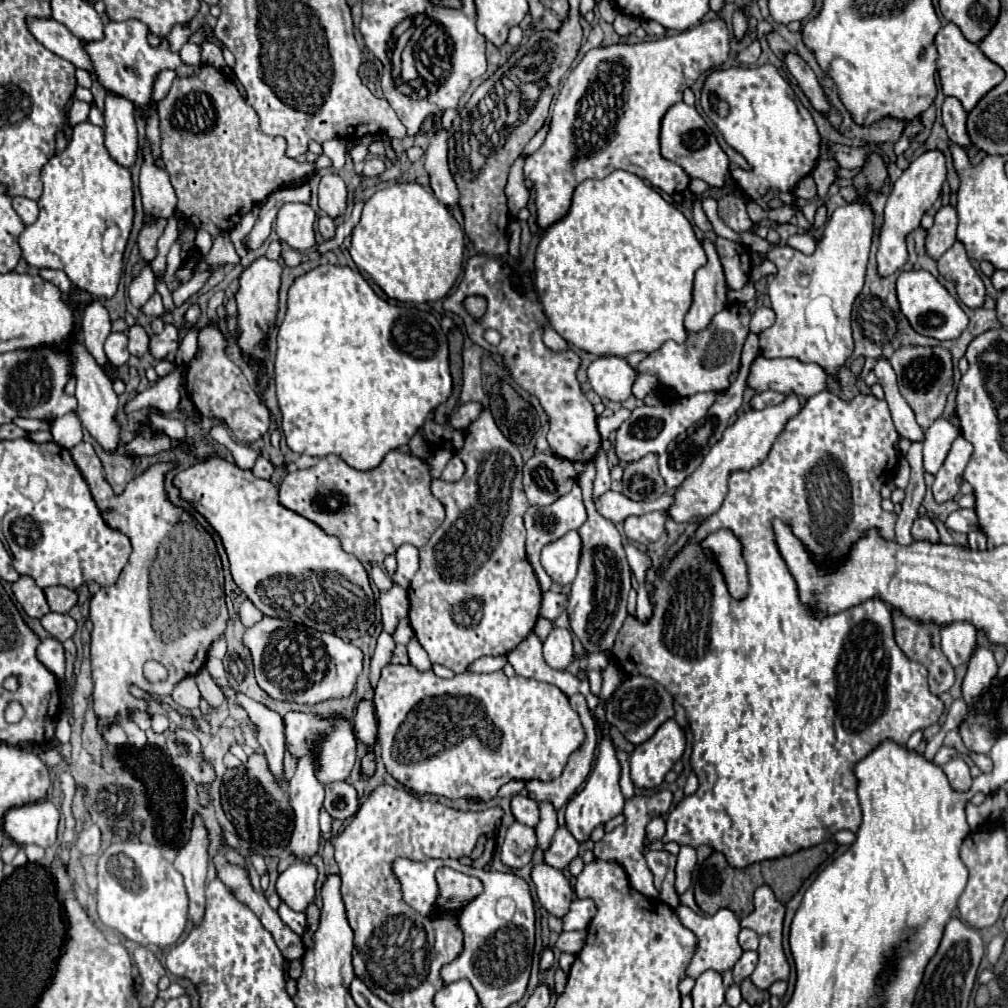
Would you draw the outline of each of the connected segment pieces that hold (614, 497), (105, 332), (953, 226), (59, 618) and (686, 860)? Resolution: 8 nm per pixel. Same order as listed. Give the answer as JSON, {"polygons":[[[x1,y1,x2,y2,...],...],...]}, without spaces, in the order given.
{"polygons":[[[609,490,597,500,595,506,601,516,611,520,613,524,619,524,629,516,641,516,653,510,667,510,671,504,673,504,673,492,665,492,661,498,653,502,633,502,627,496]],[[93,300,81,316,81,336,87,346,87,350,93,354,93,358,103,366,107,362,107,356,103,352,103,342,111,332,111,320,107,308,99,302]],[[943,206,935,214,935,224,927,232,925,246,929,256,937,260,945,250,949,250,949,246,953,246,953,242,957,240,955,234,957,234,957,210,955,206]],[[49,612,41,618,43,628,57,640,65,642,67,638,71,638,77,630,77,622,69,616,69,614,59,614,59,612]],[[681,846,679,854,677,854,677,866,675,866,675,874,677,874,677,886,679,892,687,890,691,884,691,872,695,868,695,850,691,846]]]}

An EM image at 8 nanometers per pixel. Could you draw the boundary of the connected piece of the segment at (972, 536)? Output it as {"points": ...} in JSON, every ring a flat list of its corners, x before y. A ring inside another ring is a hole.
{"points":[[983,530,969,532,969,546,971,546,971,548,977,548,977,550,985,550,985,548,987,548,985,532,983,532]]}

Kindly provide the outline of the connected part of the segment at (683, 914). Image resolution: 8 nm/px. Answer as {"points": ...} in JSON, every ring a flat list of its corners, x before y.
{"points":[[679,906,677,916,681,918,683,926,693,930,693,934,697,936,697,950,695,950,695,954,693,954,689,966,687,966,687,976,689,978,697,978,705,970,717,970,719,974,723,974,723,972,727,972,727,970,731,970,735,966,735,962,741,958,743,950,737,944,737,934,741,930,739,918,731,910,723,908,723,910,715,912,713,916,699,916,691,908]]}

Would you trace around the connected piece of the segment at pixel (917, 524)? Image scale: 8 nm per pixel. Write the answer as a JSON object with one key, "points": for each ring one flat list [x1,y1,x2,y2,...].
{"points":[[919,516,915,522,913,522,913,528,911,528,911,534,915,540,929,540,929,542,939,542,939,532,933,524,931,518,927,516]]}

